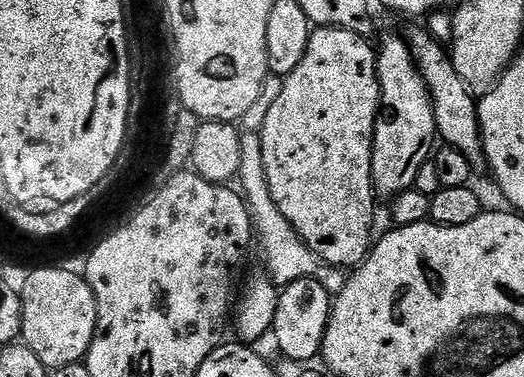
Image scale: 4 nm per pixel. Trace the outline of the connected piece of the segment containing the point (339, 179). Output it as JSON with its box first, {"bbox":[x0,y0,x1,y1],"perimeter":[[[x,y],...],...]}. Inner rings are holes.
{"bbox":[261,27,379,270],"perimeter":[[[316,27],[309,38],[305,56],[301,58],[301,62],[298,63],[297,68],[292,73],[283,77],[281,95],[277,97],[277,102],[273,102],[273,106],[265,118],[265,126],[261,133],[263,153],[265,154],[265,178],[269,182],[269,194],[273,194],[273,202],[277,202],[277,210],[281,210],[281,214],[285,214],[285,218],[297,230],[297,234],[306,242],[309,250],[318,254],[323,263],[344,270],[351,270],[362,264],[373,244],[371,231],[375,228],[377,193],[374,184],[371,182],[371,151],[375,141],[375,119],[379,113],[379,79],[375,65],[376,55],[377,52],[372,41],[358,36],[353,30]]]}

